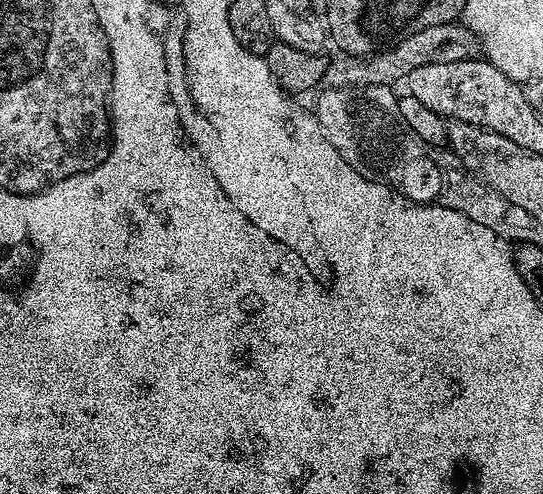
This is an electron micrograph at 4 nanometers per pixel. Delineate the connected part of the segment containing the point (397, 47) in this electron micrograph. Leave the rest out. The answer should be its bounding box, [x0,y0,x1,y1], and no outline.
[324,22,481,89]

